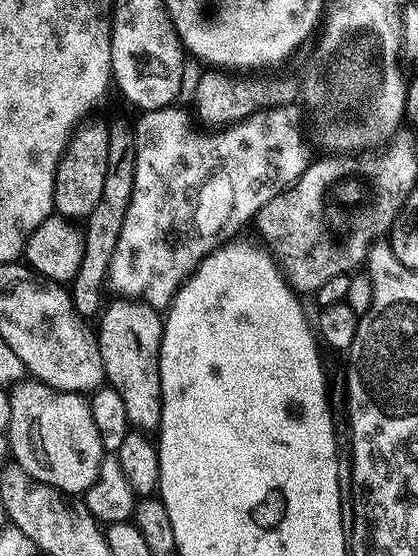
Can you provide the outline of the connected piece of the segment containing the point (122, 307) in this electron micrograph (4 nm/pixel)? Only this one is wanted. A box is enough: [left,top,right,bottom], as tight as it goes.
[96,301,164,432]

